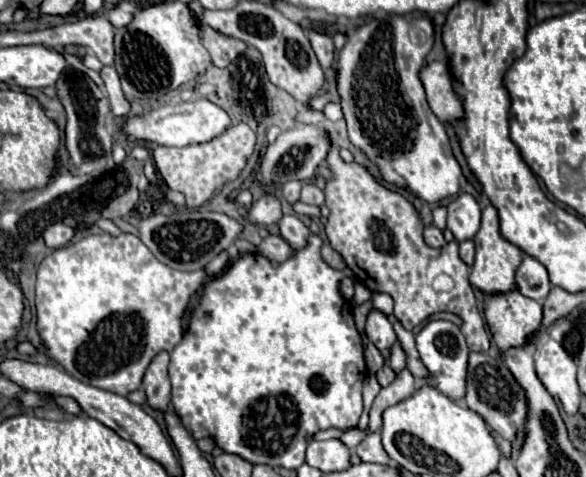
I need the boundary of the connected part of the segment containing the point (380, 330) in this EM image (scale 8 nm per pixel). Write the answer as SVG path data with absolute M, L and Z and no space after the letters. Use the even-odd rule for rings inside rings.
M372 308L368 318L366 318L366 328L364 330L366 330L368 338L376 344L376 348L388 360L388 344L392 344L392 340L396 340L396 332L394 332L388 316L384 312Z

